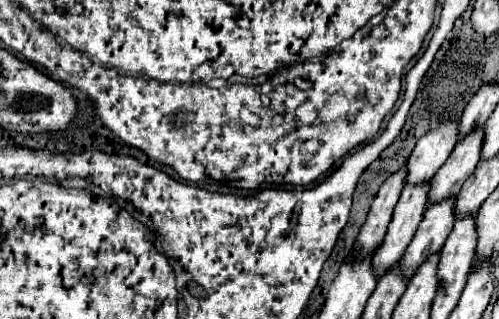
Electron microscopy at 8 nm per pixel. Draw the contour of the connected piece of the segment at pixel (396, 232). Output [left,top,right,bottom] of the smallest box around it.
[372,185,428,277]

